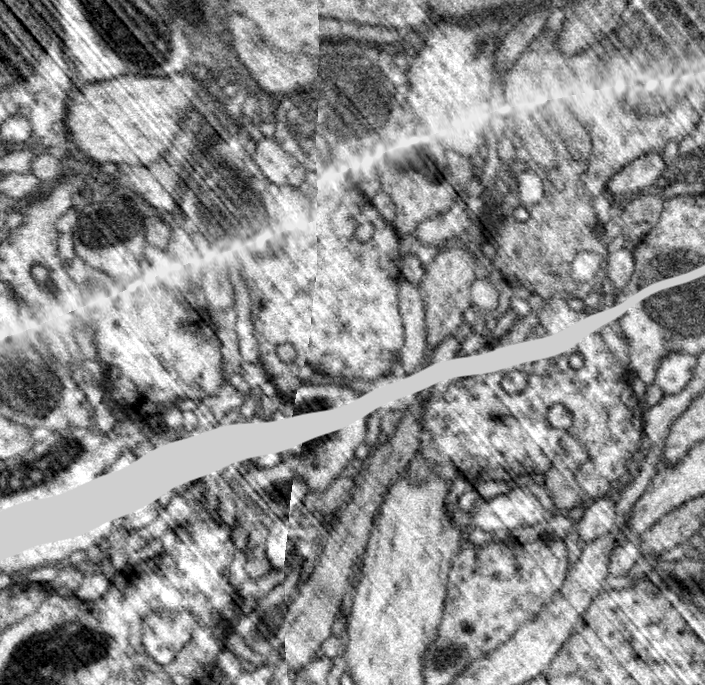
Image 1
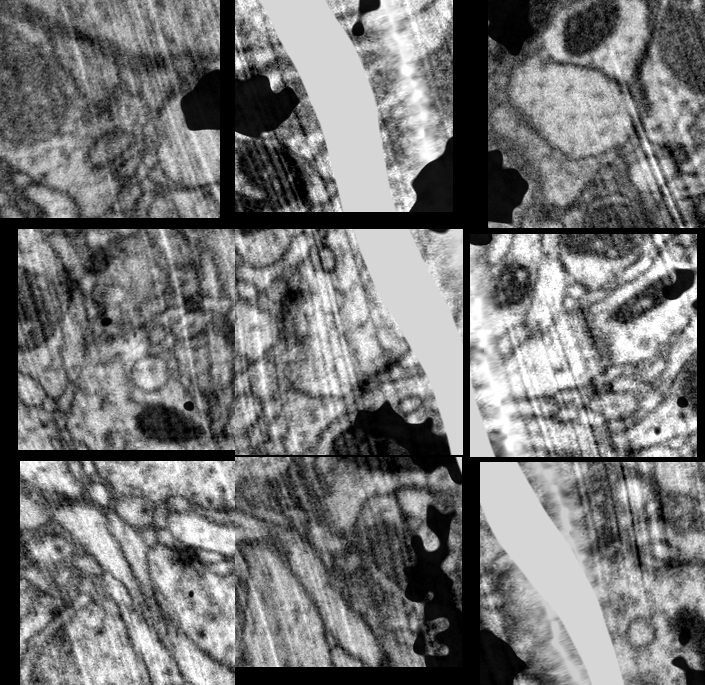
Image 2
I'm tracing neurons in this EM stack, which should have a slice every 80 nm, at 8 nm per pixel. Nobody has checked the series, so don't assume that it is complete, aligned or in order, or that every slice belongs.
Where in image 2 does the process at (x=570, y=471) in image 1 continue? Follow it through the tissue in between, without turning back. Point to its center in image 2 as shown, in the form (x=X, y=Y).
(x=136, y=513)

